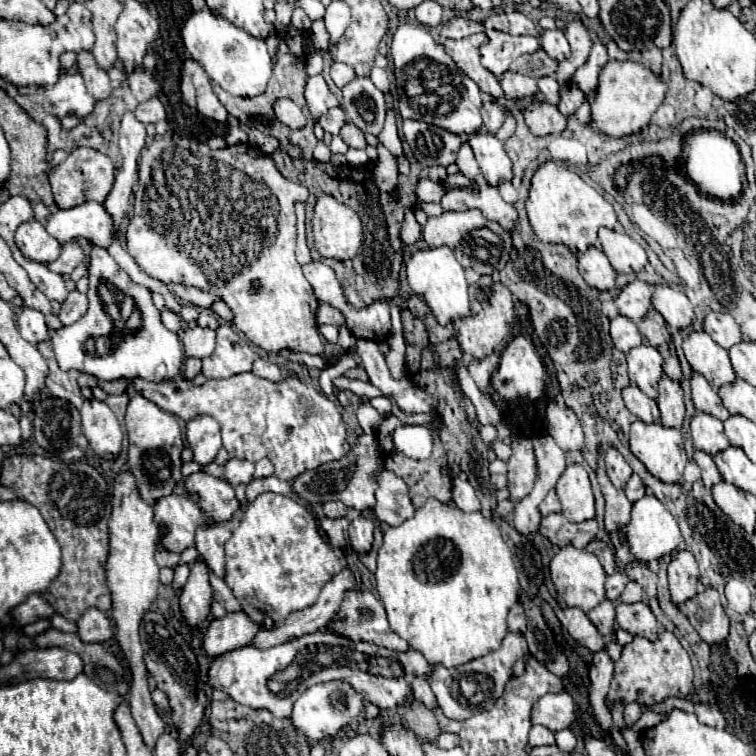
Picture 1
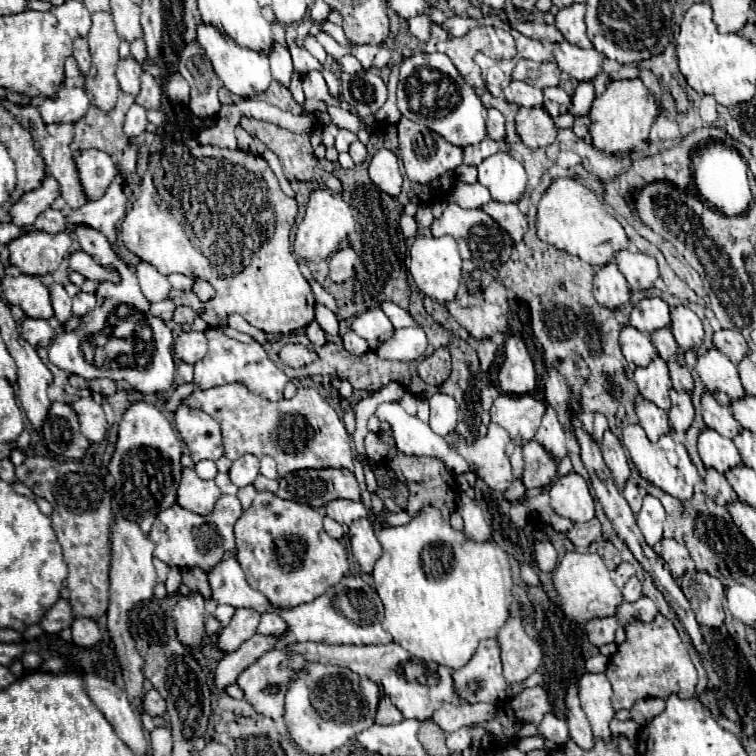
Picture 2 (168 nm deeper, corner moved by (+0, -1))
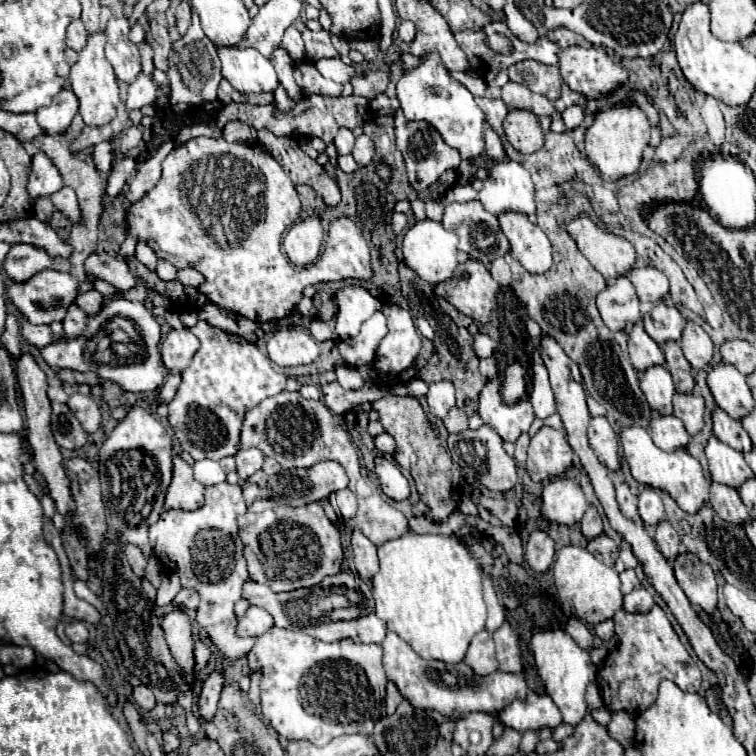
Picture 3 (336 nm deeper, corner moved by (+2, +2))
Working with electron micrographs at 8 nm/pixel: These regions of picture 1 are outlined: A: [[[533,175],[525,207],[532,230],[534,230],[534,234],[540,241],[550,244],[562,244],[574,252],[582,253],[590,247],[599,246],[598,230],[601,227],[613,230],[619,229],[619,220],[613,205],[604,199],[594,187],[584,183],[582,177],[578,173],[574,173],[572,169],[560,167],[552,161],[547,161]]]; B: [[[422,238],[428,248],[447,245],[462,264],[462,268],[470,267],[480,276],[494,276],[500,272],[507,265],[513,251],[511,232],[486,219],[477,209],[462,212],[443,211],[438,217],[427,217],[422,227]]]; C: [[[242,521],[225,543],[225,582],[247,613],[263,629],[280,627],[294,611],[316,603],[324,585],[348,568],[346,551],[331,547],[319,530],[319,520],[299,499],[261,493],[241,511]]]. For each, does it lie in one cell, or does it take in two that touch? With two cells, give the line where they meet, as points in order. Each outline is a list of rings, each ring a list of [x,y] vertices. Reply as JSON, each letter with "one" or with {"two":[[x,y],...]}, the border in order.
{"A":"one","B":"one","C":"one"}

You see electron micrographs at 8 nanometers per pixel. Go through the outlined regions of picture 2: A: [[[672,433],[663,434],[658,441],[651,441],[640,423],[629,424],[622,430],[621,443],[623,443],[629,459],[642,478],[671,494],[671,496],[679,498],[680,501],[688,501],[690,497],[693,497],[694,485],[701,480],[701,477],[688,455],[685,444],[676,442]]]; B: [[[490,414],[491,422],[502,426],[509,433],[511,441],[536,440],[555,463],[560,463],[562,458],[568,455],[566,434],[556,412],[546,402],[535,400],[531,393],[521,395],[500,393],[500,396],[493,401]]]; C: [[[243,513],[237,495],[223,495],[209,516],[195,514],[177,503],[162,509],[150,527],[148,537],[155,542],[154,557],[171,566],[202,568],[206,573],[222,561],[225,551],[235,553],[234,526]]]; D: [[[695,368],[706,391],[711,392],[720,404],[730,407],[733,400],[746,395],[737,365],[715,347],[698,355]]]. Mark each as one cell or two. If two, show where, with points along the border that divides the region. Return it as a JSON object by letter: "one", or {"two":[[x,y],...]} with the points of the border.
{"A":"one","B":{"two":[[546,404],[541,422],[533,435],[533,439]]},"C":"one","D":"one"}

